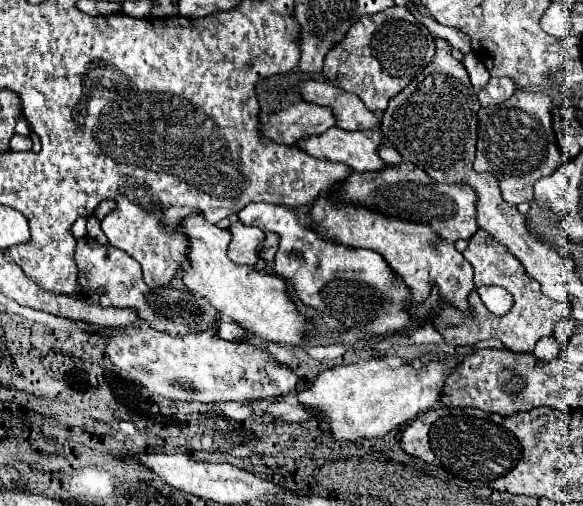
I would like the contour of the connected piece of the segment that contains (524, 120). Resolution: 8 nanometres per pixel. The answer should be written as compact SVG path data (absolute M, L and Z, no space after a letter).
M515 90L515 94L499 106L485 106L479 110L477 128L477 158L473 168L489 172L499 180L503 200L517 206L533 200L533 184L539 178L551 176L565 160L553 130L553 100L545 92Z

